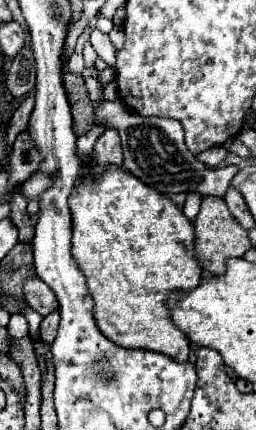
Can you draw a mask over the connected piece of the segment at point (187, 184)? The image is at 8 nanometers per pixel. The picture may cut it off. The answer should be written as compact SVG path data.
M103 100L95 108L95 120L101 124L103 120L113 126L121 136L123 146L123 168L137 176L147 186L155 188L161 194L179 194L179 192L197 192L201 196L225 196L225 190L235 176L235 166L225 166L221 170L209 170L203 162L191 156L183 142L183 128L177 120L167 118L143 118L141 114L127 108L123 102L107 102Z

